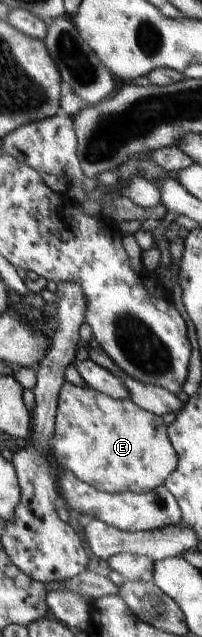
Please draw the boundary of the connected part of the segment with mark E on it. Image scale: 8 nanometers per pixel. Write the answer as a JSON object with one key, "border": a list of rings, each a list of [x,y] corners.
{"border":[[[65,381],[58,394],[54,427],[51,453],[56,456],[59,465],[93,488],[106,493],[149,492],[163,484],[177,468],[177,453],[167,436],[163,419],[137,406],[131,399],[115,400],[89,386],[77,387]]]}

